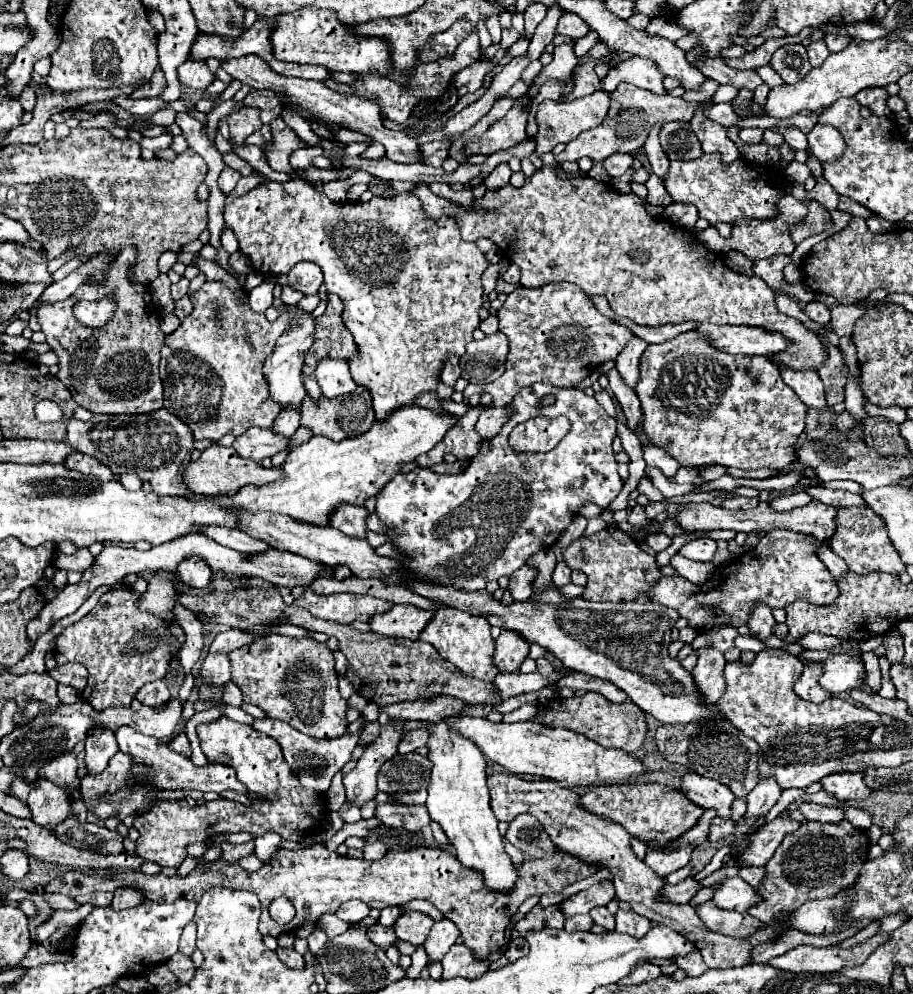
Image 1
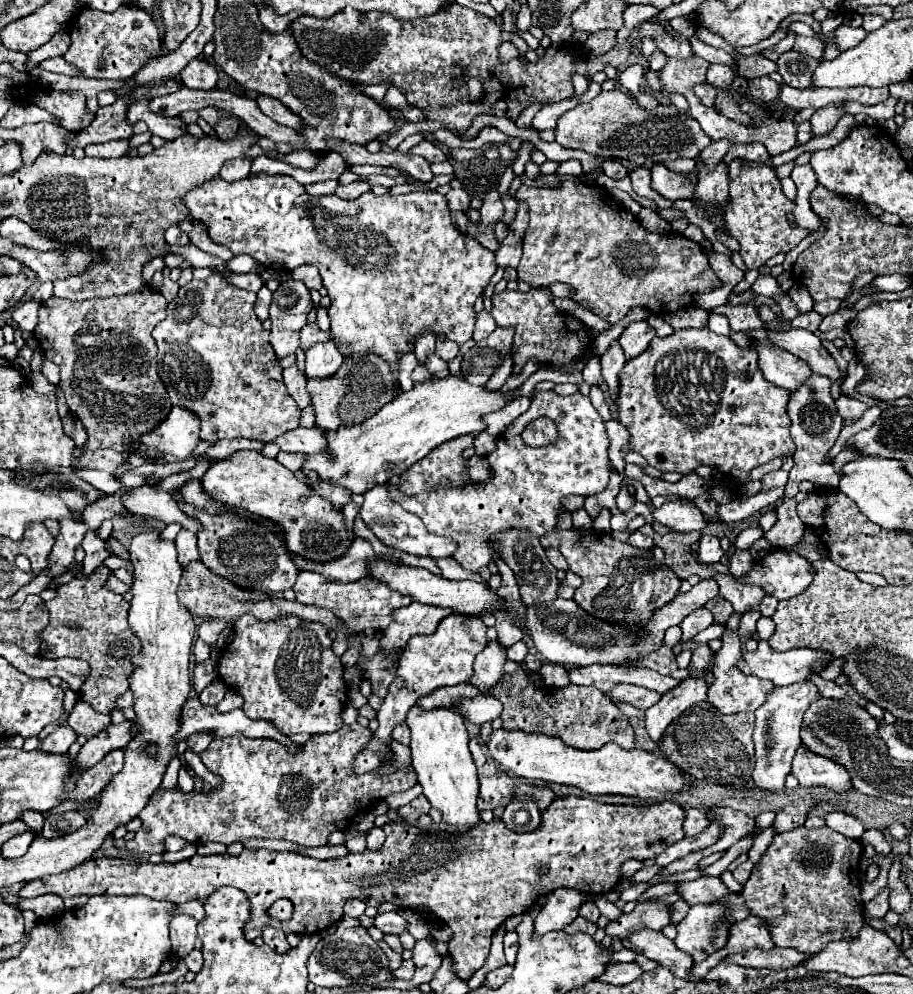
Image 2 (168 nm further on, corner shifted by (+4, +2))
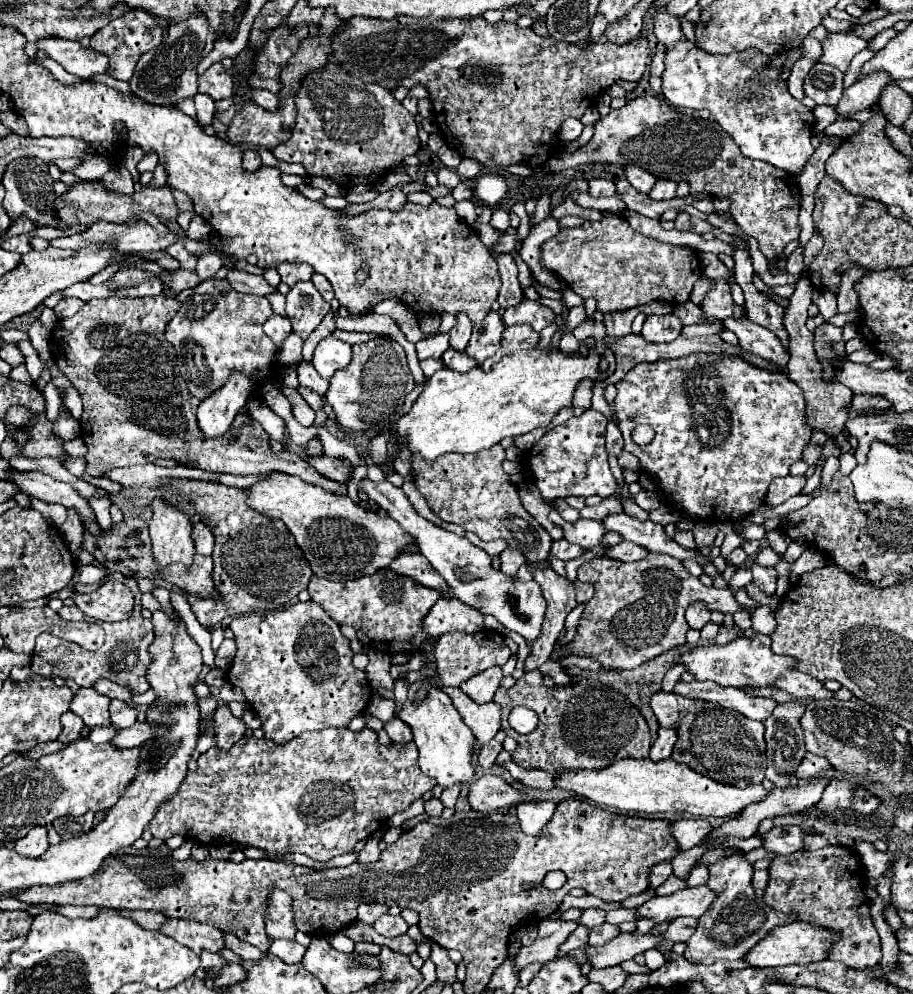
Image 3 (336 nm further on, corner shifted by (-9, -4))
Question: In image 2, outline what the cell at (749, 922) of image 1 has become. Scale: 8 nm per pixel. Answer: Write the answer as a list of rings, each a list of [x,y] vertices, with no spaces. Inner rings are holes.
[[[750,916],[744,922],[738,922],[736,926],[730,928],[730,944],[726,944],[724,950],[718,950],[716,954],[712,954],[708,960],[696,964],[694,968],[694,976],[706,976],[706,972],[710,968],[714,968],[722,958],[728,958],[730,954],[738,954],[750,948],[762,948],[762,950],[770,950],[774,948],[774,942],[770,938],[770,930],[768,930],[768,922],[764,922],[758,916]]]

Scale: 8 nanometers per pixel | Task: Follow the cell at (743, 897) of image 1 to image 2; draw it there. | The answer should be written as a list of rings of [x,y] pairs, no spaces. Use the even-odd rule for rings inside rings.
[[[702,876],[696,878],[692,882],[682,882],[676,888],[676,894],[690,906],[694,904],[708,904],[708,902],[716,902],[720,898],[726,898],[730,894],[730,890],[724,886],[724,882],[720,878],[710,878],[710,876]]]

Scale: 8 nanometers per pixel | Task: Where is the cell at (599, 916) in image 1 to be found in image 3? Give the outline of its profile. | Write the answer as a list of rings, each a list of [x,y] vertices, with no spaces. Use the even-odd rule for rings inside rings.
[[[587,908],[583,910],[583,916],[579,918],[579,924],[587,926],[587,928],[595,928],[595,926],[601,926],[605,922],[605,910],[601,908]]]

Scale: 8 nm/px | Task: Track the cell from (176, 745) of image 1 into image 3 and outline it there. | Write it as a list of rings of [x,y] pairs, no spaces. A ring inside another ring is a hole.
[[[225,704],[215,710],[213,722],[215,722],[215,744],[221,750],[231,748],[247,730],[245,722],[235,718]]]

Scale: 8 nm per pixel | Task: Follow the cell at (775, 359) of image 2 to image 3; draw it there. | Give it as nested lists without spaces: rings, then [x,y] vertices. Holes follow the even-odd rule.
[[[745,316],[743,318],[727,318],[727,320],[723,320],[723,326],[737,334],[739,346],[745,352],[751,352],[751,354],[767,360],[769,364],[777,366],[779,370],[783,370],[787,366],[789,352],[771,330],[767,330],[759,324],[753,324]]]

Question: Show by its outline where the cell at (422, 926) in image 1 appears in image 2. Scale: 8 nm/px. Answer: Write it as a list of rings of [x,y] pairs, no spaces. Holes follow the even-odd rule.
[[[384,912],[374,916],[374,926],[384,934],[402,934],[408,928],[408,922],[398,912]]]

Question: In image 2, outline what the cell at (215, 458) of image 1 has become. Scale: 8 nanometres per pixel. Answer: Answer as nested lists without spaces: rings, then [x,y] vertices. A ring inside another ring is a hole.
[[[240,450],[232,458],[216,462],[202,478],[202,488],[218,502],[244,508],[260,518],[270,518],[276,526],[282,526],[286,534],[286,546],[292,554],[308,558],[310,562],[328,562],[348,554],[348,546],[354,542],[346,528],[344,514],[334,510],[330,502],[314,494],[298,472],[286,470],[280,462],[264,458],[254,450]]]

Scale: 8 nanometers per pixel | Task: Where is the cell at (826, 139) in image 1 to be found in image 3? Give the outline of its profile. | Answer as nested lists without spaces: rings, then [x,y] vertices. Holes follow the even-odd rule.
[[[875,72],[859,82],[855,82],[851,88],[843,92],[843,98],[839,100],[835,112],[841,120],[851,118],[853,114],[861,110],[869,110],[879,102],[879,92],[889,84],[887,76],[883,72]]]

